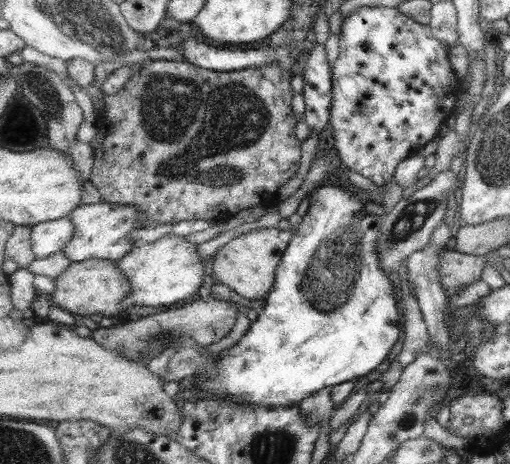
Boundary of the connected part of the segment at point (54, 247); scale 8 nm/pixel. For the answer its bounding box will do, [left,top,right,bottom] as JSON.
[32,218,76,258]

